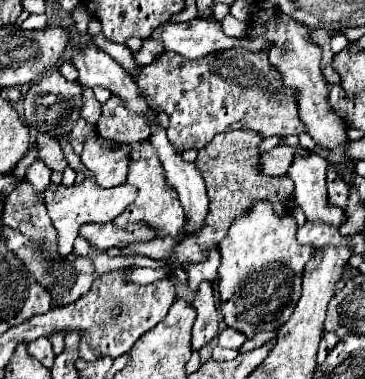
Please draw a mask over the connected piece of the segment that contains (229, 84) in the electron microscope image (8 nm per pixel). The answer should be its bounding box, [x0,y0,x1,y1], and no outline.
[134,49,308,153]

